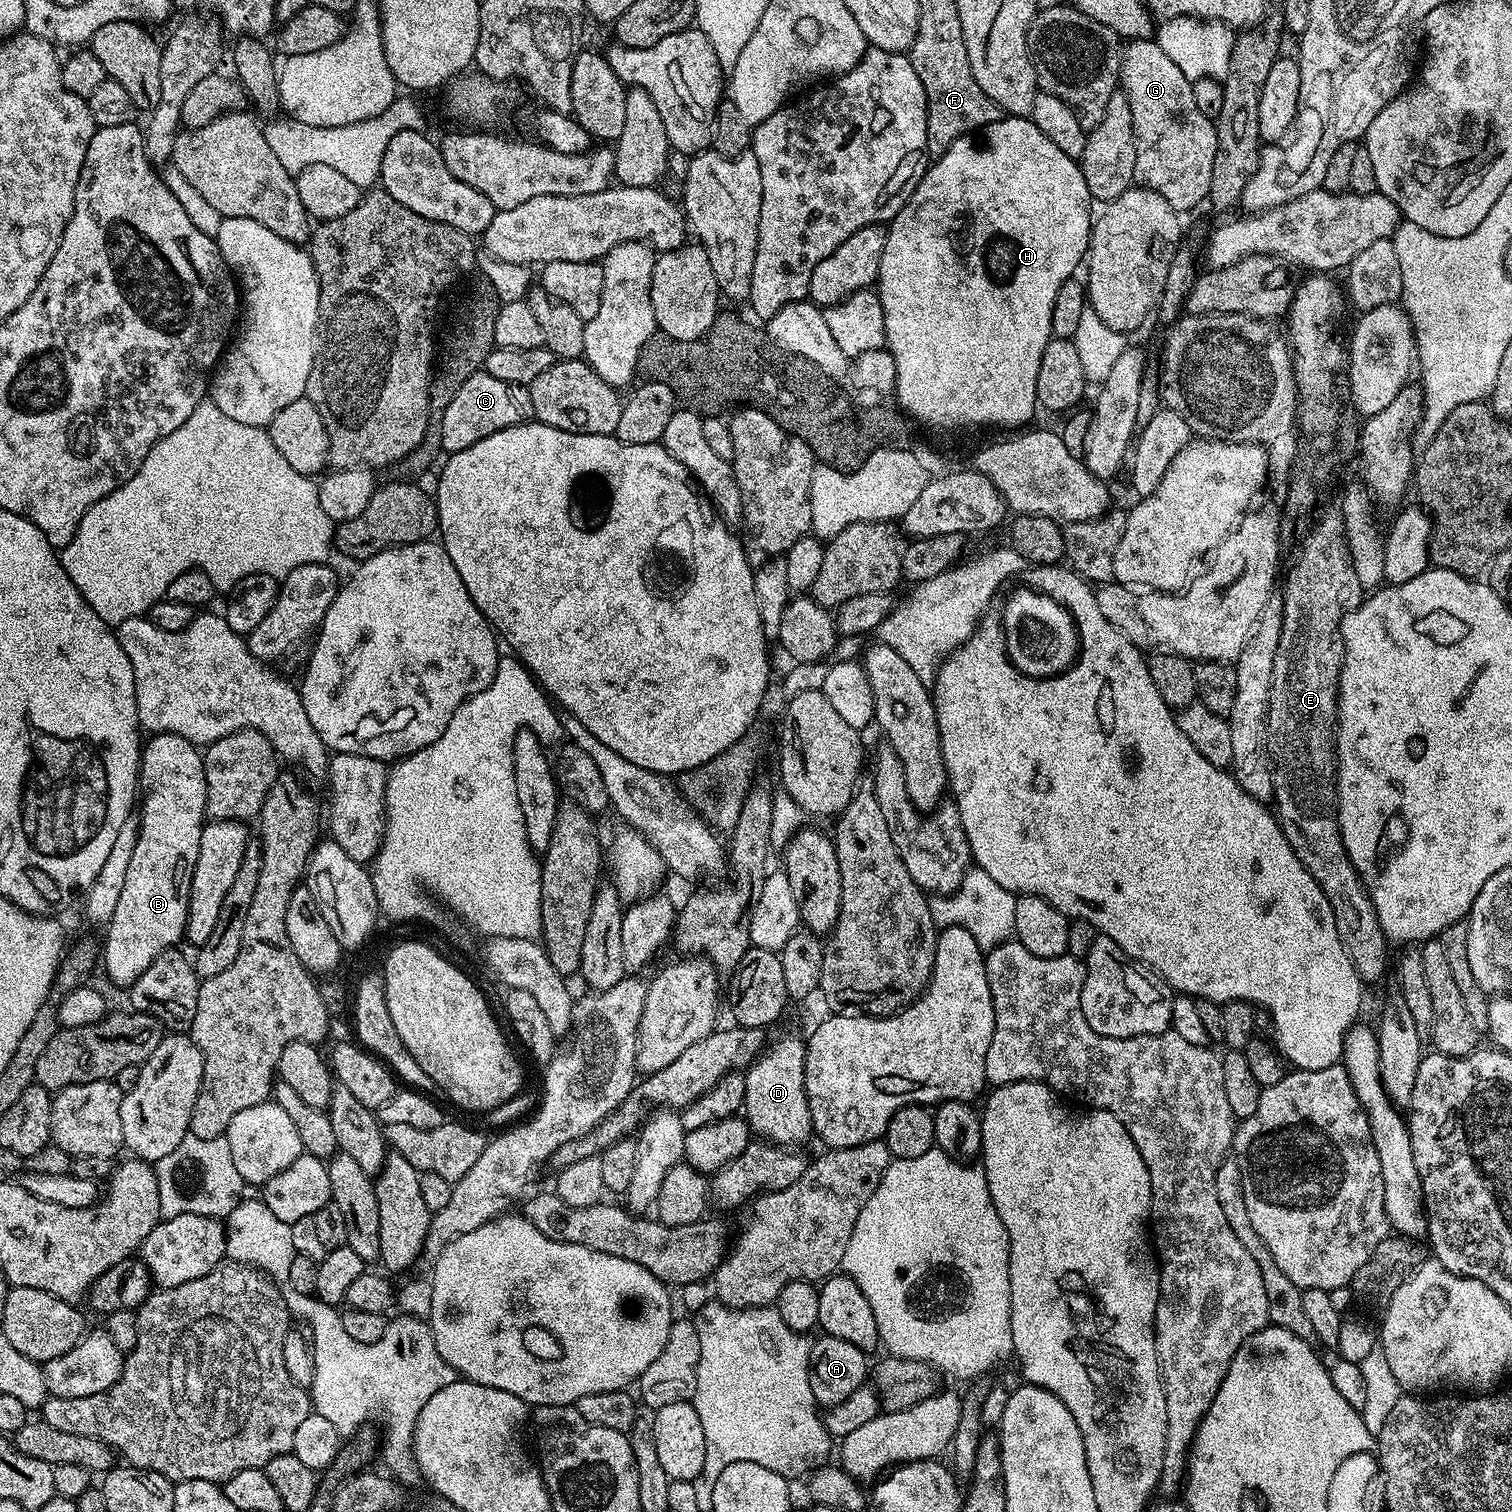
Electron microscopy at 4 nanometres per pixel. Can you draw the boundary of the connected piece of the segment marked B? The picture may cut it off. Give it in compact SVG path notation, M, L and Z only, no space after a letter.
M157 732L143 745L140 753L139 791L142 803L138 808L138 842L134 842L134 854L126 869L126 883L118 897L118 906L108 919L102 948L102 972L116 984L130 986L140 977L142 970L168 948L175 948L185 939L188 921L188 895L190 878L198 862L198 846L202 842L202 830L206 823L206 774L204 757L197 745L186 738L169 732Z

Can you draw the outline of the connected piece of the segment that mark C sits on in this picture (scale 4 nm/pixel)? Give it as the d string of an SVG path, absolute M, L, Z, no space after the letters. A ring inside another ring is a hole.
M481 370L470 378L466 378L466 382L462 382L462 386L454 394L454 398L450 398L450 402L444 407L443 412L439 413L440 447L448 454L466 450L466 446L474 446L474 442L482 442L482 438L490 438L490 434L498 434L498 430L526 424L532 419L532 403L525 385L502 382L499 378L490 375L489 372Z

